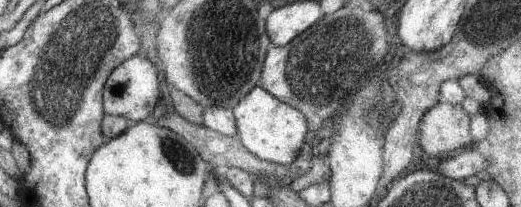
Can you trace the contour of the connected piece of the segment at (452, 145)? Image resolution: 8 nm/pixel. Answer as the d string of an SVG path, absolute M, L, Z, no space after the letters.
M438 100L438 104L422 116L418 136L422 158L426 160L448 156L448 152L468 146L472 138L472 134L468 134L466 112L444 100Z

